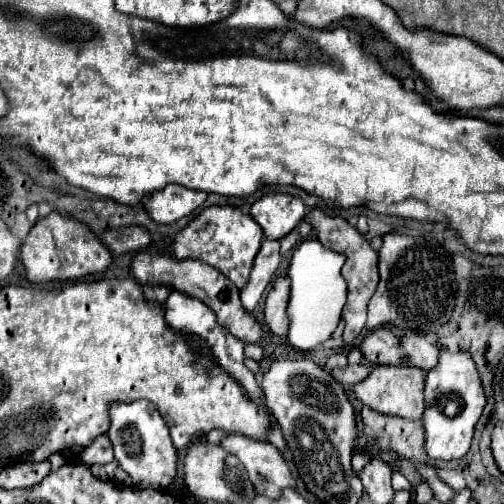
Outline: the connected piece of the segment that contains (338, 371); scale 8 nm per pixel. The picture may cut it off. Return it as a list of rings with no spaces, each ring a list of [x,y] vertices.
[[[349,364],[349,366],[345,366],[345,368],[333,368],[331,374],[333,374],[333,378],[337,378],[343,386],[351,386],[351,384],[361,382],[361,380],[369,374],[369,368],[365,368],[365,366],[361,366],[361,364],[355,364],[355,366]]]

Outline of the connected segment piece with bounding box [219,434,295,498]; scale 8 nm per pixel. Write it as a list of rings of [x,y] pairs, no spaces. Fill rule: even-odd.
[[[225,434],[225,438],[219,442],[219,446],[237,456],[241,464],[245,466],[251,484],[259,490],[265,492],[271,498],[277,498],[279,490],[283,488],[295,488],[293,474],[281,456],[281,452],[261,440],[249,440],[247,436],[237,436],[237,434]]]

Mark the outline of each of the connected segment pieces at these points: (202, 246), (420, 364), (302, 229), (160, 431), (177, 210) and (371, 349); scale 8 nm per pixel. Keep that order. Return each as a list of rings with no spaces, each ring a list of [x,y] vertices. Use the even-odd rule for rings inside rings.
[[[211,206],[205,208],[193,222],[189,222],[187,228],[175,238],[175,242],[171,244],[171,256],[177,260],[191,258],[211,264],[213,268],[221,270],[221,274],[229,278],[237,288],[241,288],[247,282],[253,258],[259,252],[261,238],[261,226],[257,226],[257,222],[249,214],[243,214],[233,206]]]
[[[419,334],[405,336],[401,340],[401,352],[407,360],[407,366],[421,368],[423,372],[431,370],[437,364],[437,358],[439,358],[439,350],[437,350],[433,338],[419,336]]]
[[[301,222],[297,228],[293,228],[293,232],[289,232],[289,236],[285,236],[285,240],[279,240],[281,242],[281,254],[287,256],[299,242],[303,242],[305,238],[309,238],[311,236],[309,230],[311,228],[309,228],[307,222]]]
[[[147,400],[109,404],[109,430],[107,436],[115,450],[115,460],[119,468],[125,470],[133,486],[137,488],[167,488],[175,478],[175,458],[177,450],[171,444],[169,428],[159,416],[157,408]]]
[[[169,184],[161,192],[153,192],[149,198],[145,198],[143,204],[157,224],[171,224],[201,208],[205,200],[207,192],[197,192],[191,188],[181,188],[177,184]]]
[[[377,328],[363,338],[361,352],[373,364],[383,364],[383,366],[397,364],[397,360],[403,360],[401,352],[395,350],[397,344],[399,344],[399,338],[393,332],[389,332],[387,328]]]

